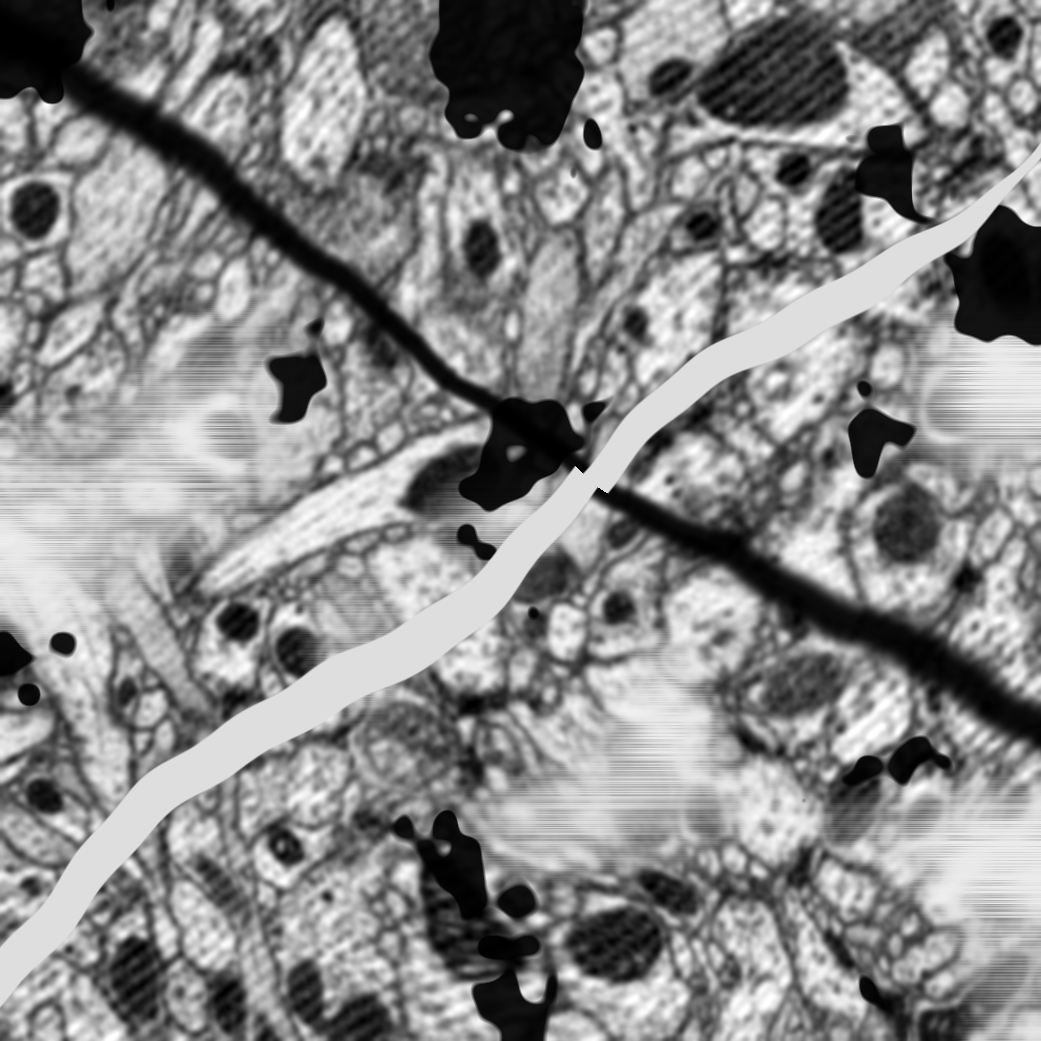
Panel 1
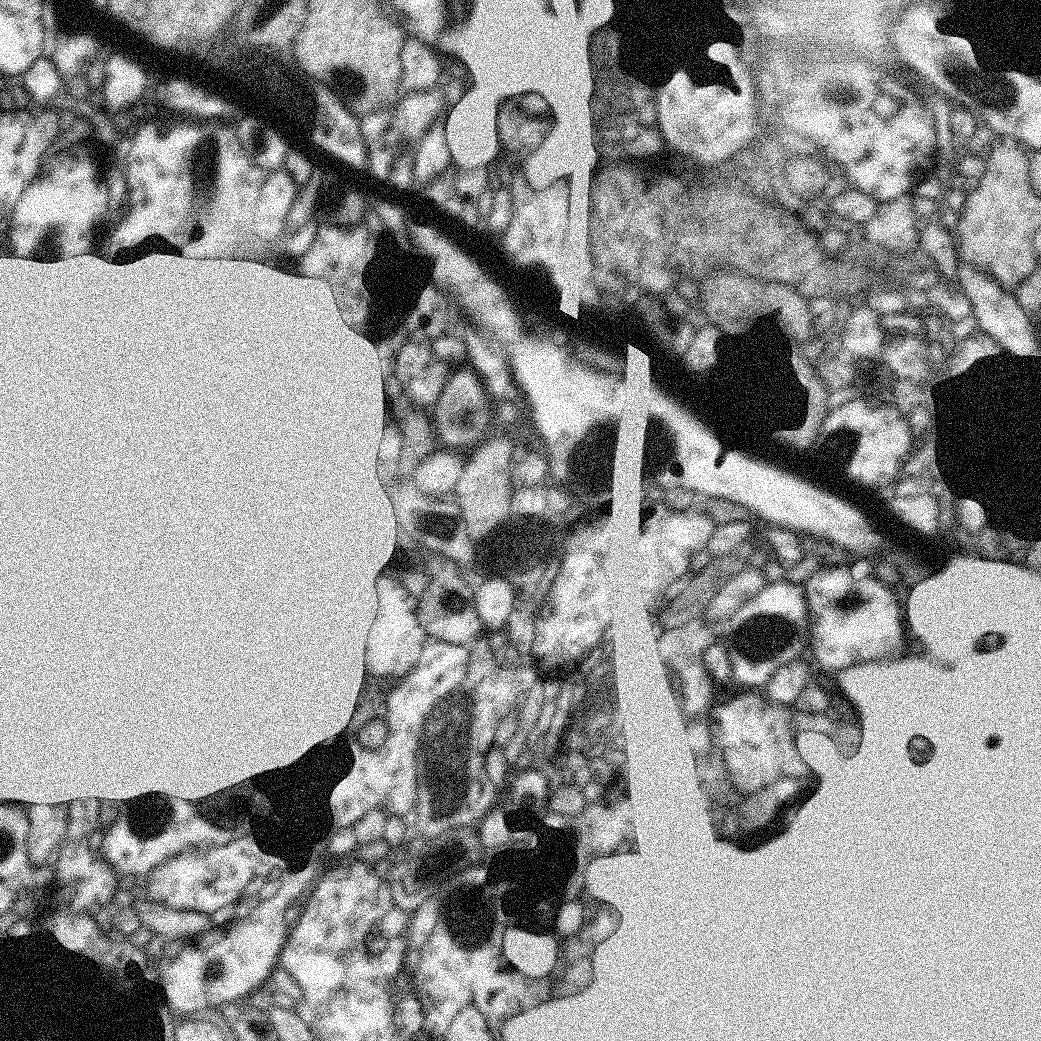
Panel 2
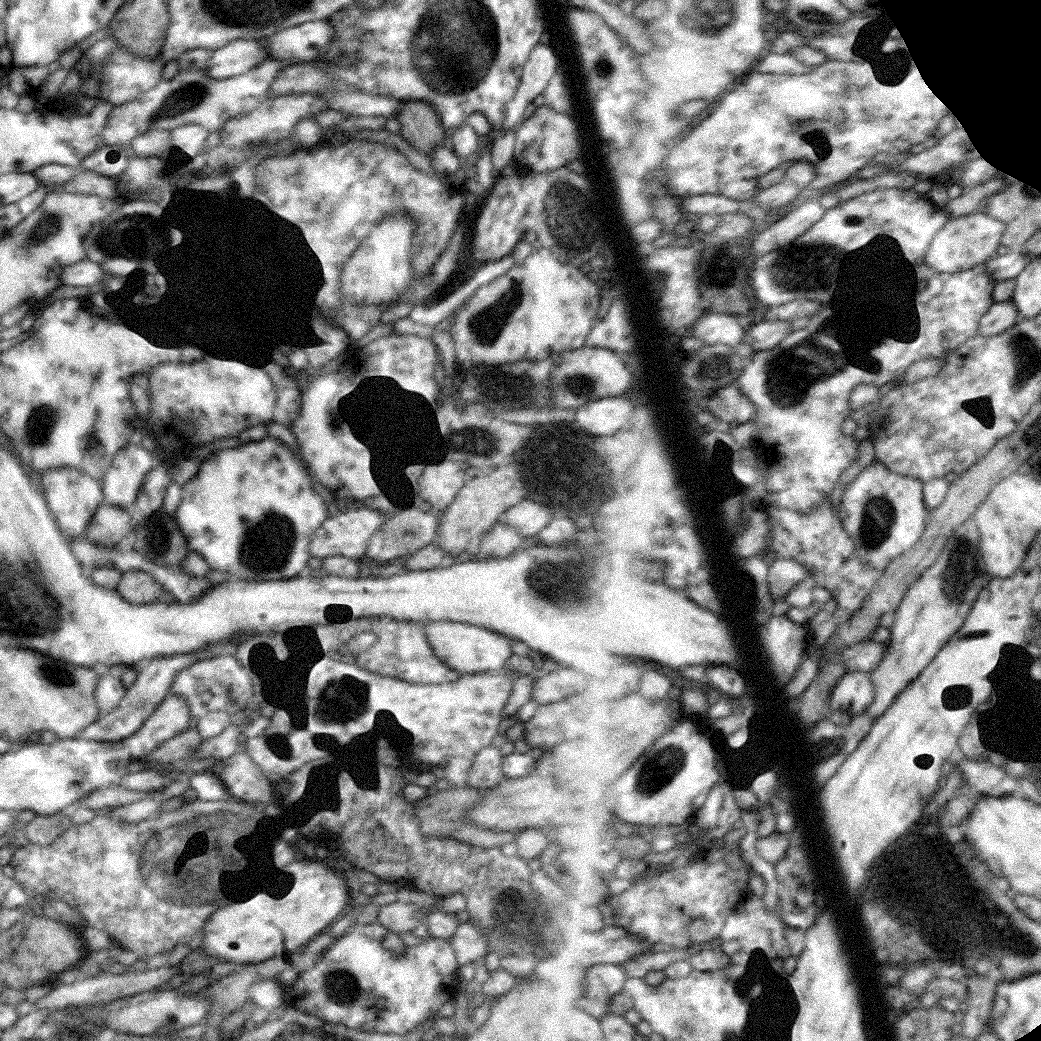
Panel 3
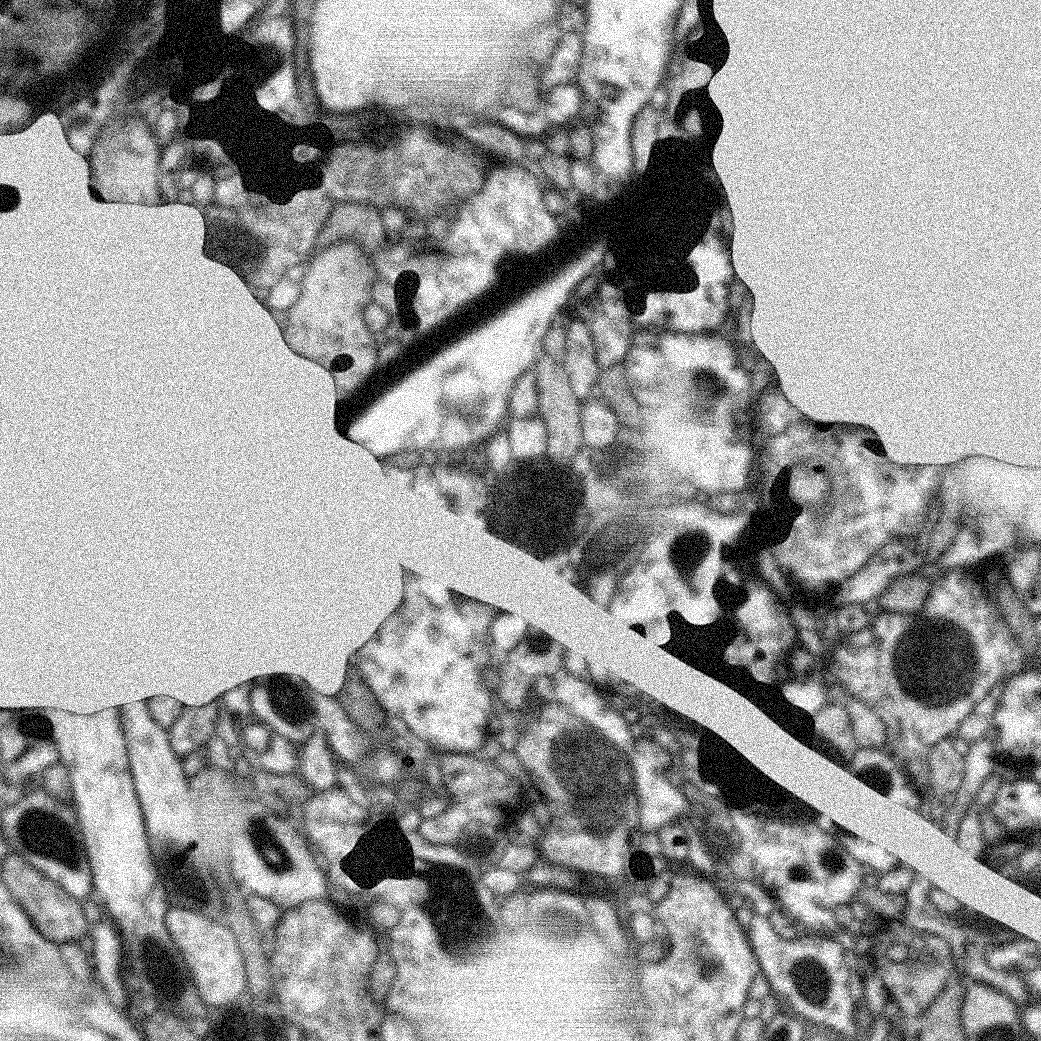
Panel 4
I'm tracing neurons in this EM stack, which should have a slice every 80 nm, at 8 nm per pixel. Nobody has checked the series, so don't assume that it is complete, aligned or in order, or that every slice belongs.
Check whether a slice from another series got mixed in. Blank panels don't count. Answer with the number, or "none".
none

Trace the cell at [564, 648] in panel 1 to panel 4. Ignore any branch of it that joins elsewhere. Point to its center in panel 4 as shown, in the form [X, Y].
[507, 631]

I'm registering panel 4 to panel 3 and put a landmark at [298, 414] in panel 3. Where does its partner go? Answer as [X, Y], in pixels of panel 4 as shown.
[729, 354]

